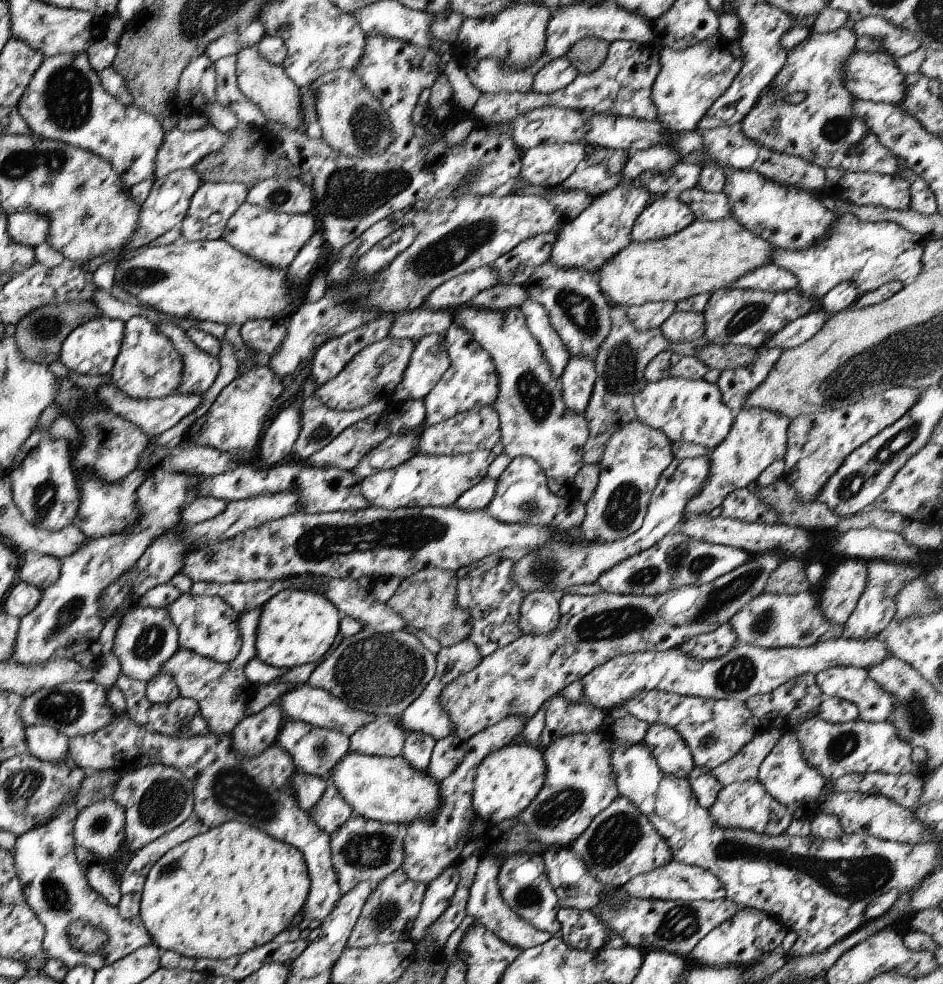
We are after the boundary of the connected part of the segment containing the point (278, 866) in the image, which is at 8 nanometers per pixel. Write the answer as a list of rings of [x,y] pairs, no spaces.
[[[228,821],[217,827],[204,830],[194,838],[171,848],[151,866],[150,872],[147,874],[143,891],[141,894],[140,916],[145,924],[148,934],[151,936],[151,942],[160,950],[172,951],[176,954],[192,957],[197,959],[227,959],[237,957],[245,952],[251,951],[253,948],[265,945],[274,940],[275,936],[286,934],[293,919],[303,910],[309,890],[311,880],[307,869],[306,861],[302,853],[292,845],[284,841],[272,838],[259,828],[248,826],[248,823],[240,821]]]

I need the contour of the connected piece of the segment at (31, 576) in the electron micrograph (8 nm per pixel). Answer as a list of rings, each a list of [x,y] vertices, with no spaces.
[[[44,555],[39,560],[23,560],[18,569],[20,580],[44,590],[60,578],[61,560],[52,555]]]

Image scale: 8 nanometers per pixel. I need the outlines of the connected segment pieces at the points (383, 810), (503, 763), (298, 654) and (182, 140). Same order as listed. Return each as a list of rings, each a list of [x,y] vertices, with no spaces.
[[[349,750],[328,779],[332,779],[341,797],[352,807],[354,817],[409,825],[414,821],[427,821],[437,815],[443,806],[440,783],[427,770],[418,770],[402,755],[377,757]]]
[[[514,741],[500,750],[491,752],[478,765],[473,780],[473,809],[476,816],[491,828],[504,825],[519,814],[536,798],[546,780],[543,750],[523,741]]]
[[[284,589],[261,606],[256,629],[256,654],[266,664],[287,670],[306,663],[320,663],[340,632],[341,612],[320,591]]]
[[[210,123],[193,132],[181,132],[177,127],[166,131],[156,155],[153,179],[194,167],[208,154],[220,150],[230,137],[230,133],[219,132]]]

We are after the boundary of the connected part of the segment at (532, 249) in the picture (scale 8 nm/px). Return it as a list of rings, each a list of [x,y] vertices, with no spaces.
[[[556,231],[537,234],[497,258],[492,264],[499,272],[497,284],[524,285],[539,266],[550,261],[557,234]]]

